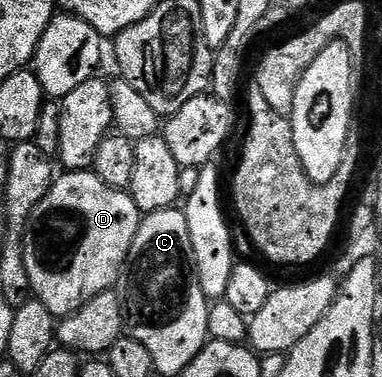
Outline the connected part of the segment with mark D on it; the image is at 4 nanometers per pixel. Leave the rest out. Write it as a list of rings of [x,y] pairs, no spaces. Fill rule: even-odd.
[[[74,170],[62,173],[62,175],[62,178],[60,175],[54,181],[52,188],[47,192],[47,196],[43,196],[43,200],[39,200],[39,204],[35,204],[35,208],[25,225],[25,239],[23,239],[23,260],[29,277],[29,290],[32,297],[41,302],[43,308],[47,308],[47,312],[51,312],[54,319],[57,320],[63,319],[69,314],[74,314],[76,310],[83,308],[83,304],[87,304],[87,300],[95,300],[95,296],[99,296],[99,292],[114,289],[118,285],[121,270],[124,267],[124,262],[128,260],[128,252],[131,251],[135,232],[139,232],[139,224],[143,217],[140,208],[137,207],[128,190],[116,190],[107,184],[103,184],[103,180],[99,180],[99,176],[95,176],[89,170]]]

